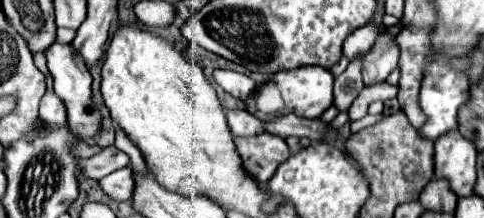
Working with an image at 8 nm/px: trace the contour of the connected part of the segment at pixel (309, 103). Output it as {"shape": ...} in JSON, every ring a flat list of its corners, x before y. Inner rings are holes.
{"shape":[[299,67,297,71,281,71,272,75,271,81,255,89,245,99,245,105,247,111,261,121,271,121,289,113,317,119,323,115,325,109,333,105,333,75,329,71,323,71,323,67]]}

